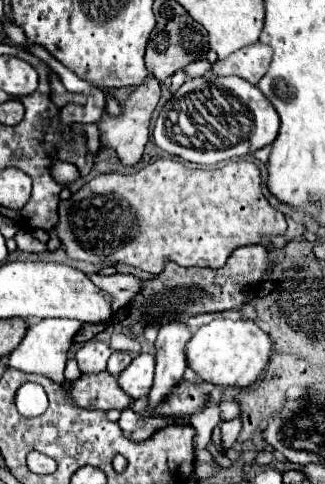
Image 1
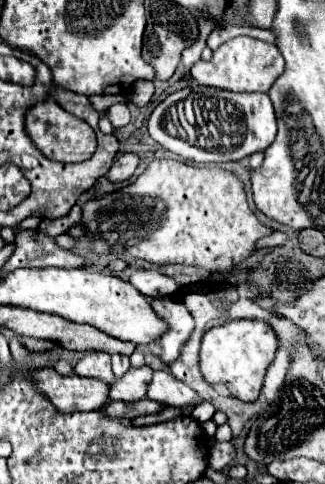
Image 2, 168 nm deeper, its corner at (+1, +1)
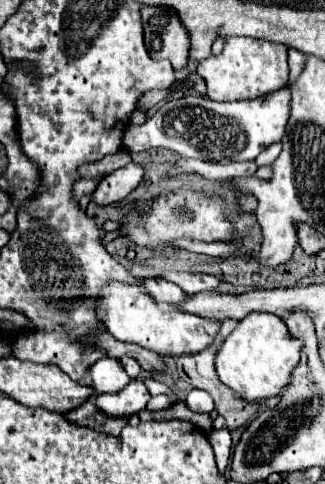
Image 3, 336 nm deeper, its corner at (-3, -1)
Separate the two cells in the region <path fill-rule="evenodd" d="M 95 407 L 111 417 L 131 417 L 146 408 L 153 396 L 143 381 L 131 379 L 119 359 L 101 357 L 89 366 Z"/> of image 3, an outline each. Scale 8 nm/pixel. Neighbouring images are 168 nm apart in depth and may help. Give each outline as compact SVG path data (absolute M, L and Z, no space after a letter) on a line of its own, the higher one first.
M101 357L89 366L94 393L117 393L130 382L119 359Z
M131 379L124 389L117 393L96 394L92 402L95 407L103 410L104 414L129 418L143 411L152 397L143 381Z

